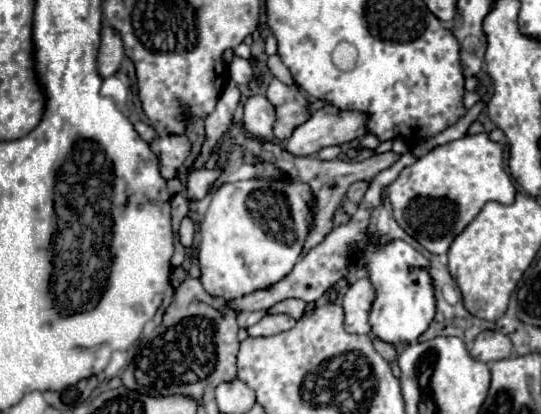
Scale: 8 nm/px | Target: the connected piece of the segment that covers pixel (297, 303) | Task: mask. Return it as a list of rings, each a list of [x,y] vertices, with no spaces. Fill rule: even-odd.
[[[287,298],[287,300],[281,300],[275,306],[271,306],[267,310],[267,314],[289,314],[295,320],[299,320],[303,316],[303,308],[305,308],[303,300],[299,300],[299,298]]]

